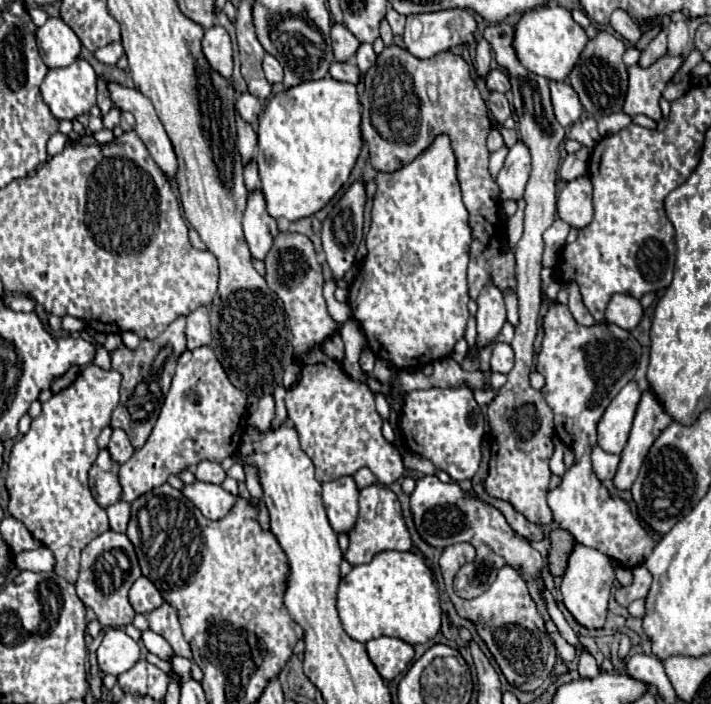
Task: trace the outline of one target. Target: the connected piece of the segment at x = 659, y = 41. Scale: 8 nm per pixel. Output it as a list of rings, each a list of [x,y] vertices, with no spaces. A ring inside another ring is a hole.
[[[663,27],[643,49],[639,65],[651,65],[651,61],[655,61],[655,57],[663,57],[663,53],[667,53],[667,27]]]

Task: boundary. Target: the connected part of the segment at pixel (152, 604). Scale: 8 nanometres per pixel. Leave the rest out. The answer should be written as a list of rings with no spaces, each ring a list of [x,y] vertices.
[[[139,577],[131,591],[129,591],[129,601],[133,605],[133,609],[137,613],[151,613],[153,609],[161,607],[163,605],[163,597],[161,593],[157,591],[157,587],[147,579],[147,577]]]

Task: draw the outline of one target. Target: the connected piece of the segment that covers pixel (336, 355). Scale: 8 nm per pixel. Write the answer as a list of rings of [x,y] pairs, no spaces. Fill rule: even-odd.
[[[339,333],[331,335],[331,337],[323,343],[323,351],[325,351],[331,359],[335,359],[335,361],[343,361],[345,353],[343,353],[343,341],[341,341]]]

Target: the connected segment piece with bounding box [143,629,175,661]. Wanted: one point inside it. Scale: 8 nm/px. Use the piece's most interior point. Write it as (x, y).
(155, 643)

